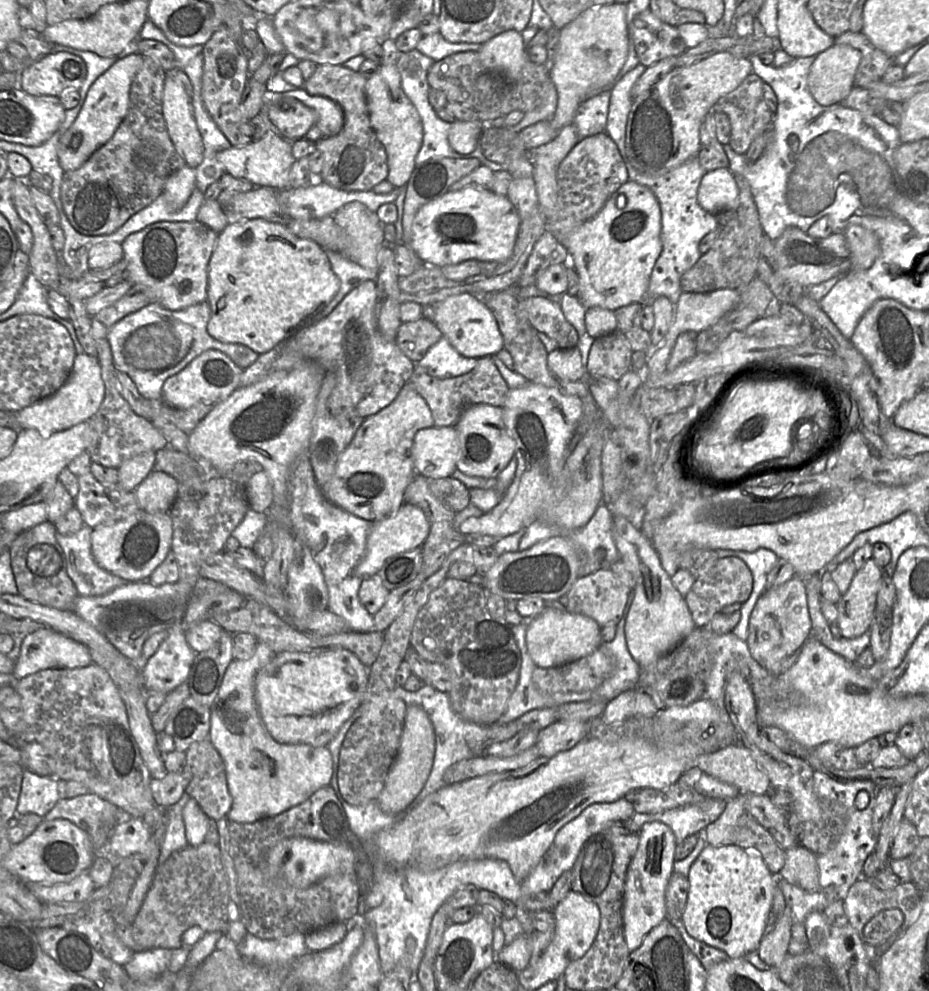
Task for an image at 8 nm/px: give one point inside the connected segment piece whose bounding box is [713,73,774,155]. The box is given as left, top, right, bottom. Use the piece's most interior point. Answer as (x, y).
(749, 115)

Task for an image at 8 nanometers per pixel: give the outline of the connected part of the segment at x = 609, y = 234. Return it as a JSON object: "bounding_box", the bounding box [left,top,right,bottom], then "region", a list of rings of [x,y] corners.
{"bounding_box":[566,181,662,311],"region":[[[627,181],[606,201],[592,219],[586,221],[567,241],[566,250],[572,257],[579,280],[577,298],[586,308],[615,311],[632,303],[649,304],[646,299],[652,269],[662,251],[661,209],[654,193],[646,186]]]}

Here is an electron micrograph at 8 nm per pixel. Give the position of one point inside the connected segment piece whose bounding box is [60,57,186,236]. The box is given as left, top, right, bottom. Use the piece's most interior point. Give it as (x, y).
(126, 174)

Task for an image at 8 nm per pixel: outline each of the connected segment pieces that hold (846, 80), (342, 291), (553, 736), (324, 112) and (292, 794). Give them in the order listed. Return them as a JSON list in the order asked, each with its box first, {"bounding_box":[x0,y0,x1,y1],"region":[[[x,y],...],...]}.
[{"bounding_box":[808,43,861,106],"region":[[[834,43],[819,53],[808,75],[808,89],[822,106],[843,101],[854,86],[861,53],[850,45]]]},{"bounding_box":[321,250,378,319],"region":[[[326,250],[333,272],[341,281],[341,286],[321,313],[321,319],[333,311],[338,303],[358,284],[366,280],[376,281],[378,270],[369,270],[348,259],[339,252]]]},{"bounding_box":[536,721,587,757],"region":[[[556,721],[539,730],[536,747],[540,757],[552,757],[587,738],[587,721]]]},{"bounding_box":[264,87,344,142],"region":[[[303,87],[281,93],[267,90],[264,94],[264,107],[267,110],[269,105],[285,97],[298,99],[317,112],[318,120],[305,136],[310,142],[335,136],[343,128],[344,114],[340,105],[327,97],[312,96]]]},{"bounding_box":[208,643,333,823],"region":[[[258,643],[251,658],[233,659],[226,669],[217,697],[210,708],[208,739],[225,764],[227,787],[232,797],[232,807],[227,814],[228,821],[252,823],[264,817],[281,814],[306,801],[318,789],[330,785],[332,779],[333,760],[326,746],[279,743],[272,738],[261,719],[255,698],[255,678],[274,654],[268,645]]]}]

